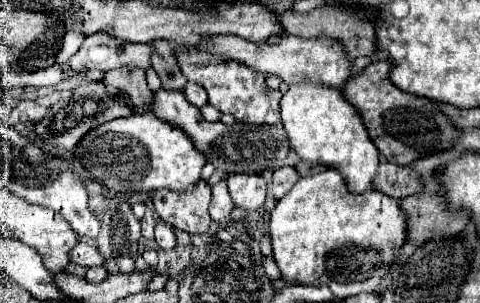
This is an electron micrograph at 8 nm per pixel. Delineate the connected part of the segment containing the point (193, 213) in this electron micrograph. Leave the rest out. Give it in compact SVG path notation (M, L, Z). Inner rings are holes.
M202 179L190 193L168 193L168 189L160 189L152 195L152 203L160 221L176 231L198 235L206 233L210 227L210 187Z

